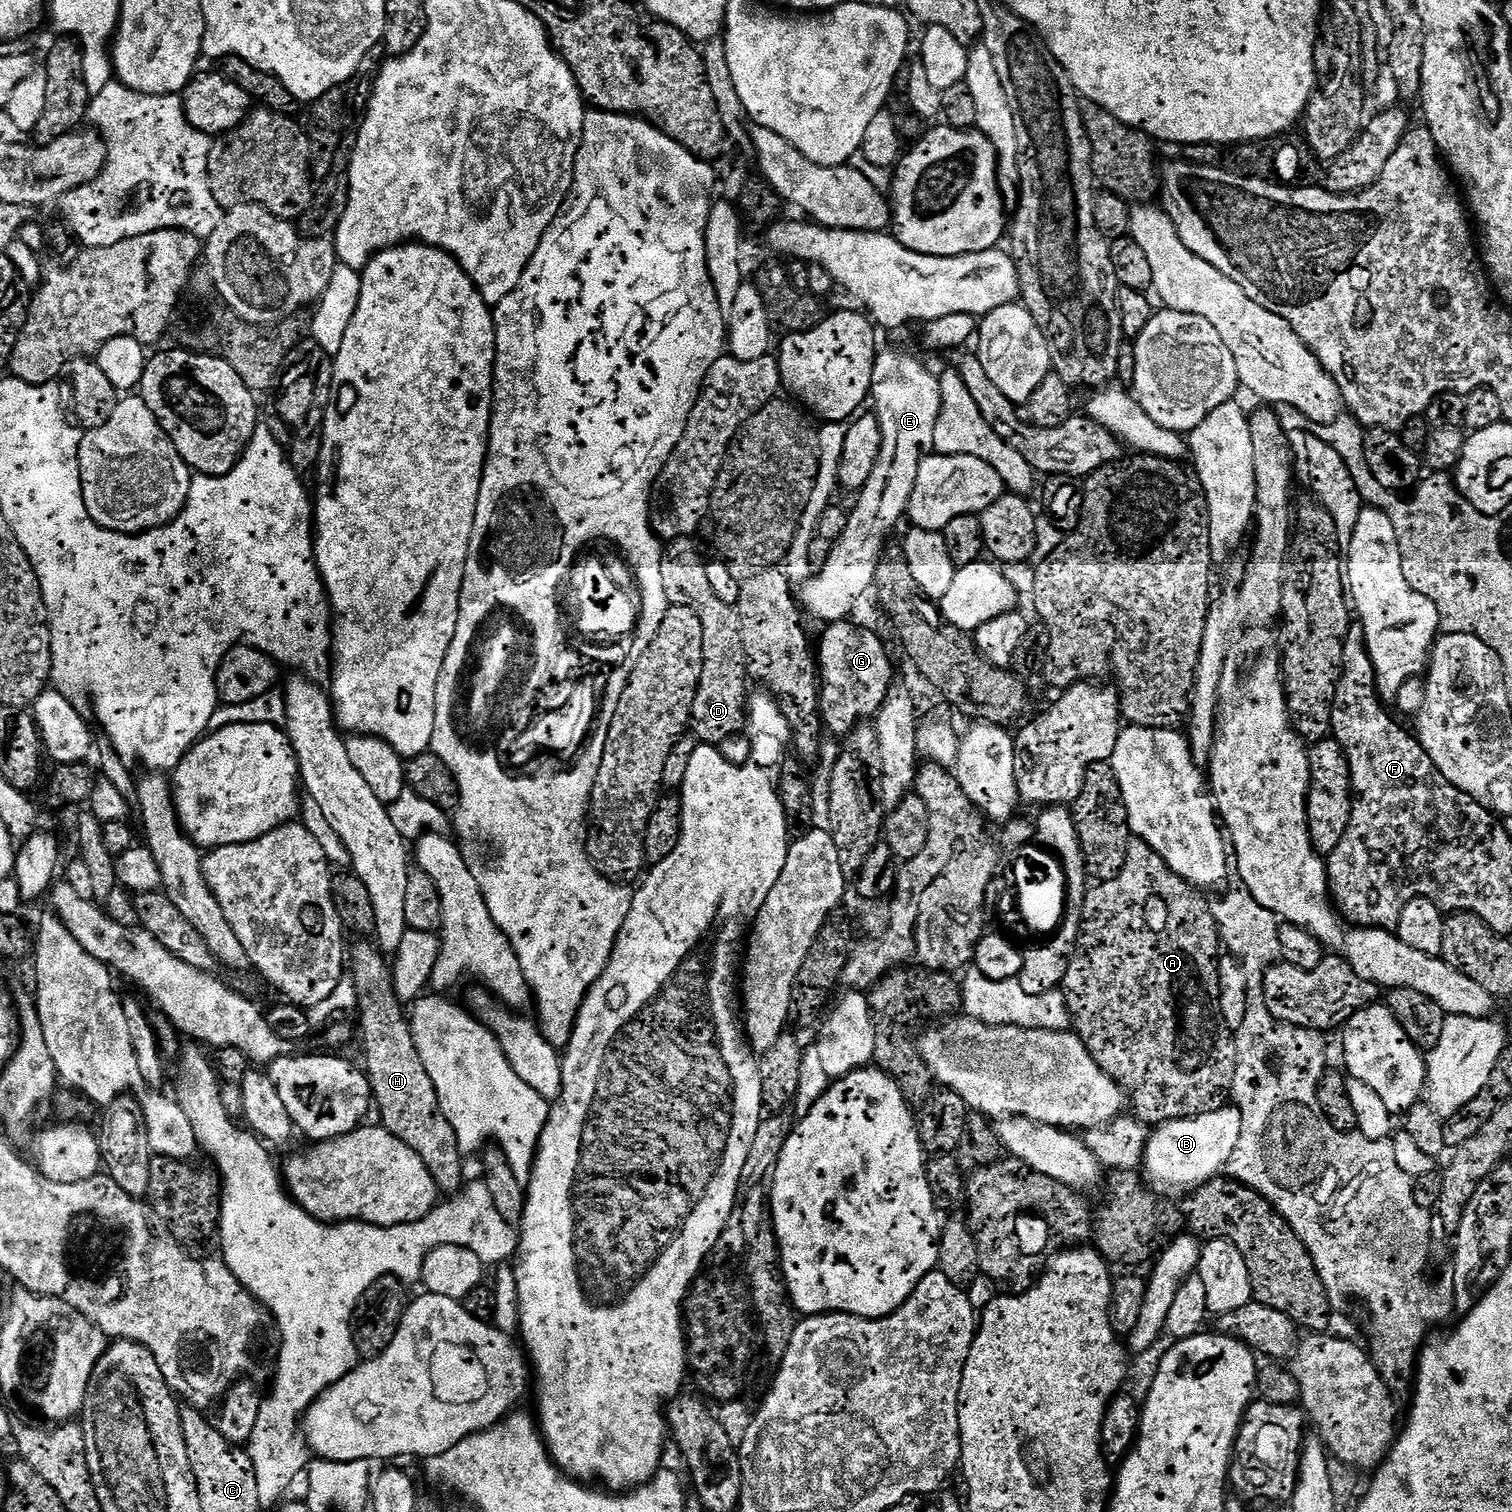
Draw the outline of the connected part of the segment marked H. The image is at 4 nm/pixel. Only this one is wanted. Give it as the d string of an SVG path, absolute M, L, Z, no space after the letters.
M356 942L360 944L351 945L350 948L350 974L357 982L357 990L359 992L359 1007L358 1015L360 1014L360 1028L358 1030L358 1040L364 1043L364 1052L368 1055L368 1068L366 1067L366 1075L370 1086L372 1087L372 1099L374 1101L375 1111L380 1111L382 1119L382 1127L390 1134L394 1134L394 1138L398 1138L402 1142L406 1142L406 1146L410 1146L410 1150L414 1150L422 1158L422 1162L426 1162L426 1170L430 1170L430 1174L434 1178L436 1187L444 1194L456 1194L463 1189L466 1183L464 1177L464 1160L460 1147L458 1146L458 1138L454 1134L454 1126L450 1126L450 1122L446 1122L446 1114L442 1114L442 1106L438 1106L438 1094L434 1090L434 1082L430 1082L430 1074L426 1074L426 1065L422 1063L422 1058L418 1055L418 1046L414 1046L414 1038L412 1037L412 1026L409 1017L406 1015L405 1005L402 1003L399 996L396 995L396 989L392 987L392 971L390 964L386 961L385 953L381 952L375 943L364 944L368 942Z

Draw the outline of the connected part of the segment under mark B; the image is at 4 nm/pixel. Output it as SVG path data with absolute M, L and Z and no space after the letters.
M1212 1115L1191 1116L1190 1118L1186 1118L1185 1120L1171 1120L1169 1124L1159 1125L1159 1127L1157 1127L1153 1132L1147 1137L1147 1143L1143 1146L1143 1159L1145 1161L1152 1160L1152 1169L1149 1170L1148 1176L1146 1172L1147 1181L1151 1184L1151 1187L1160 1194L1163 1194L1163 1192L1184 1192L1183 1194L1191 1194L1195 1192L1197 1188L1201 1188L1201 1186L1206 1182L1217 1179L1217 1177L1219 1177L1221 1173L1225 1171L1225 1169L1227 1169L1228 1159L1230 1158L1230 1154L1232 1153L1232 1148L1234 1146L1238 1146L1238 1138L1241 1134L1241 1128L1240 1126L1235 1127L1232 1132L1227 1133L1226 1139L1228 1139L1228 1141L1226 1142L1226 1144L1216 1144L1220 1140L1222 1129L1218 1126L1214 1126L1214 1118L1212 1117Z

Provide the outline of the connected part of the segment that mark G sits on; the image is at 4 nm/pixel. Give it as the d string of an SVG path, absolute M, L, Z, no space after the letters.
M837 620L829 623L828 628L818 640L818 675L822 681L820 687L820 713L823 725L829 733L844 738L854 731L856 725L875 717L884 699L888 696L888 689L893 687L892 660L888 657L888 648L868 628L859 628L848 620Z

